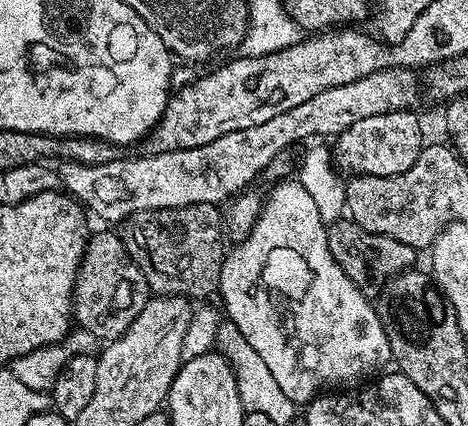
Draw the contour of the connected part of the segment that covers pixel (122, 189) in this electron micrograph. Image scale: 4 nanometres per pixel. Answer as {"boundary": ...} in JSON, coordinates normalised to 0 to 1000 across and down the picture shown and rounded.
{"boundary":[[[821,160],[746,197],[714,200],[560,293],[483,312],[444,340],[372,357],[299,359],[293,373],[250,369],[224,385],[137,378],[126,385],[124,408],[143,455],[169,469],[199,507],[224,514],[231,528],[263,526],[297,495],[380,491],[417,477],[479,481],[541,432],[534,427],[590,362],[624,347],[628,336],[673,317],[729,317],[756,284],[774,284],[780,275],[895,254],[897,223],[902,195],[887,164]]]}

